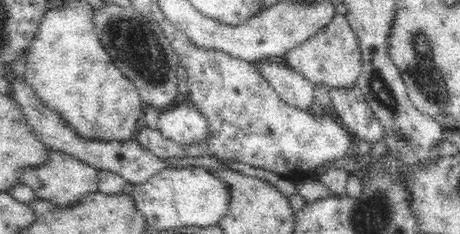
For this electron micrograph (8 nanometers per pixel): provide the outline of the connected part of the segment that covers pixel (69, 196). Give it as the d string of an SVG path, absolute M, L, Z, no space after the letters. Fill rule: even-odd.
M50 150L48 156L49 158L42 163L42 165L28 167L26 171L22 171L22 173L20 173L19 182L27 185L30 189L33 189L36 197L52 202L54 205L66 207L80 201L80 199L82 199L85 195L98 192L97 168L61 151Z

